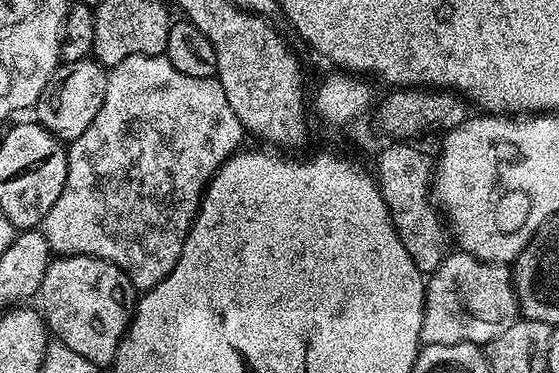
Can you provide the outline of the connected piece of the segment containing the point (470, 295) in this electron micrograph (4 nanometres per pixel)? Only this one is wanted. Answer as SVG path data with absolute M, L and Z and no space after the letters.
M451 251L426 278L419 340L423 345L469 343L483 347L519 316L513 273L506 264L479 261L468 253Z

